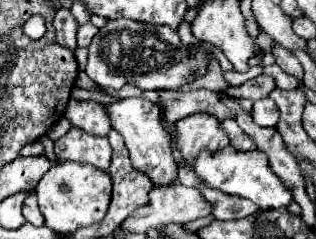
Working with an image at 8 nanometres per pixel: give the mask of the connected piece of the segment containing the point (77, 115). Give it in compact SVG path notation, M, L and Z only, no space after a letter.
M69 99L65 117L71 121L73 127L81 127L83 131L95 137L107 137L111 131L111 123L109 123L109 117L105 115L103 105L95 101Z

